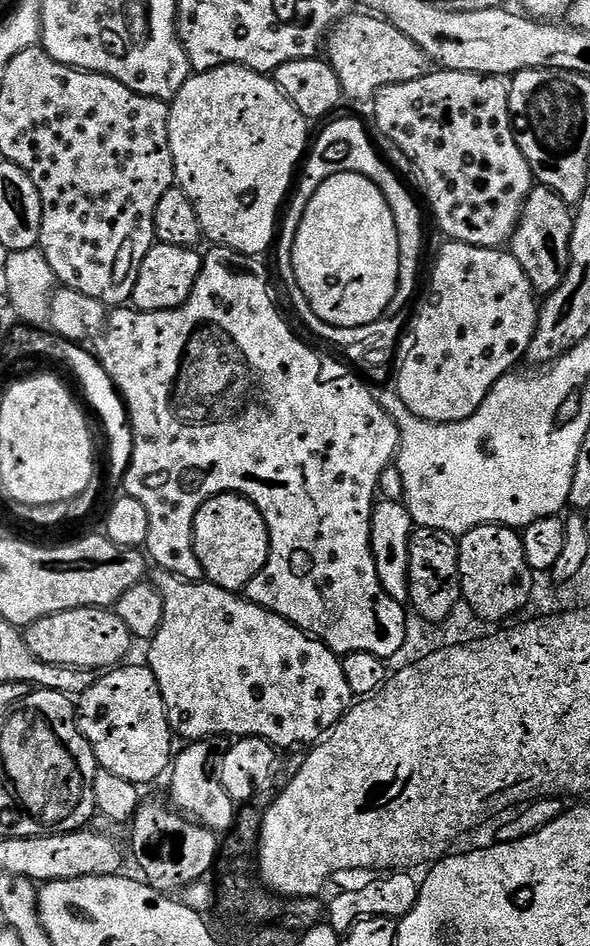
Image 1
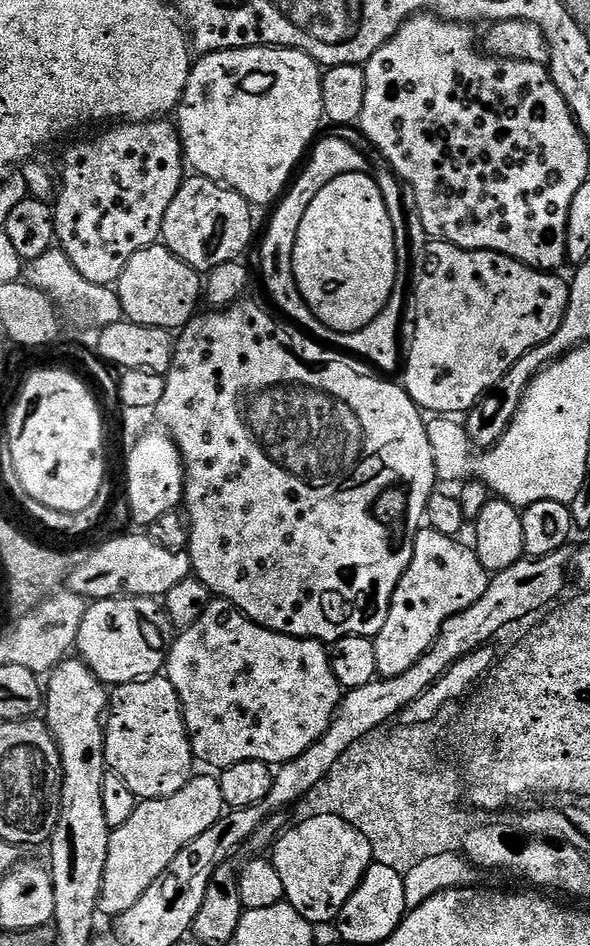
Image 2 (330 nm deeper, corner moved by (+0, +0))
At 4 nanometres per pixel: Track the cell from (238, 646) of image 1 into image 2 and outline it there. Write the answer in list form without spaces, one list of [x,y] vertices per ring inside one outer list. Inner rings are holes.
[[[219,598],[213,599],[212,603],[206,606],[206,614],[202,614],[202,618],[198,618],[198,622],[194,622],[194,626],[183,629],[173,639],[172,649],[168,651],[166,675],[174,686],[180,699],[180,708],[184,711],[184,725],[192,743],[192,755],[199,763],[201,760],[202,763],[216,768],[212,770],[223,770],[238,762],[250,762],[251,760],[257,760],[269,766],[279,766],[298,758],[298,754],[302,754],[310,746],[314,746],[314,742],[318,742],[318,738],[322,738],[322,734],[326,734],[326,730],[336,717],[336,707],[340,705],[342,695],[340,683],[332,669],[332,657],[329,649],[321,641],[299,640],[296,636],[272,632],[248,619],[228,600]]]

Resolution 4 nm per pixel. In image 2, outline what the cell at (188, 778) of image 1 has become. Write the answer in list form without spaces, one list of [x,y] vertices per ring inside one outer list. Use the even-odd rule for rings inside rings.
[[[193,775],[186,786],[170,798],[137,803],[133,817],[109,833],[103,889],[97,904],[99,913],[115,918],[134,906],[174,860],[174,855],[214,826],[225,810],[220,782],[215,775]]]

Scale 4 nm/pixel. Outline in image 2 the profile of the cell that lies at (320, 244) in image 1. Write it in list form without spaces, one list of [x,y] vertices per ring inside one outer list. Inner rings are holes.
[[[355,172],[354,174],[342,174],[334,178],[322,190],[318,190],[318,198],[306,206],[306,214],[302,214],[302,222],[298,226],[298,238],[294,242],[294,278],[302,298],[308,303],[308,308],[312,311],[313,317],[321,325],[324,325],[335,332],[352,333],[359,328],[366,327],[367,324],[375,318],[384,307],[392,294],[392,288],[396,282],[396,240],[395,240],[395,223],[392,218],[392,212],[388,209],[388,204],[384,201],[384,192],[376,185],[376,180],[368,172]]]

